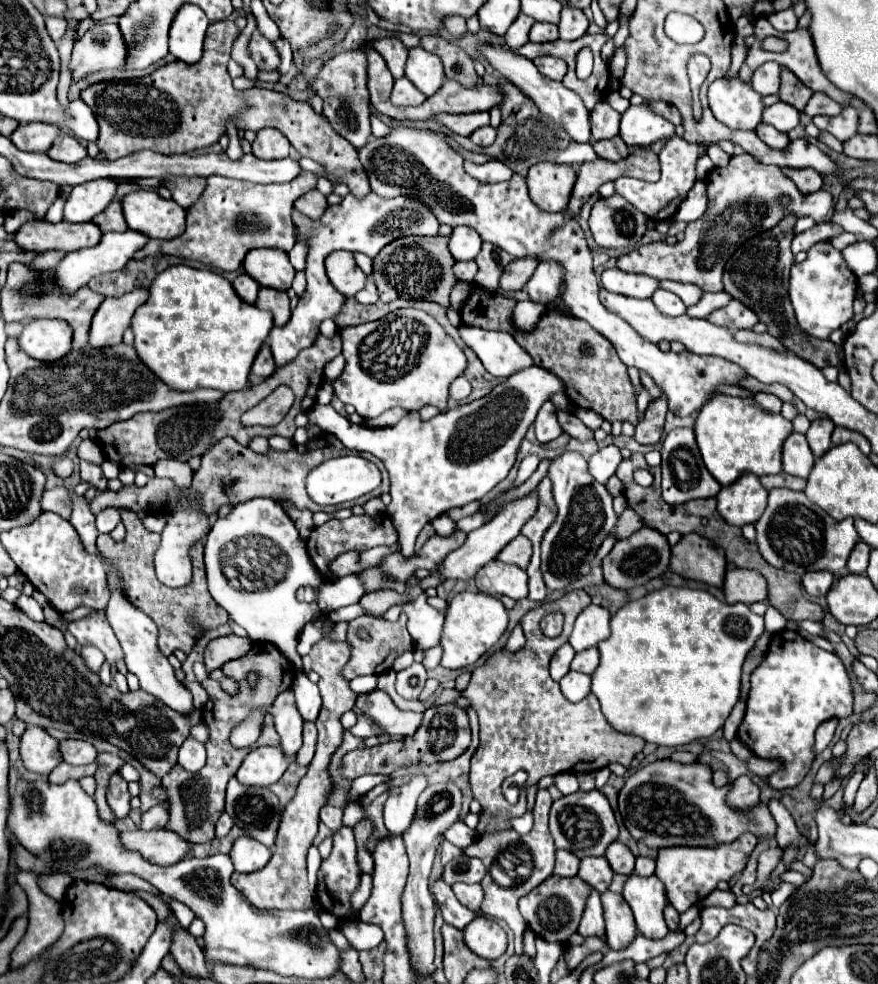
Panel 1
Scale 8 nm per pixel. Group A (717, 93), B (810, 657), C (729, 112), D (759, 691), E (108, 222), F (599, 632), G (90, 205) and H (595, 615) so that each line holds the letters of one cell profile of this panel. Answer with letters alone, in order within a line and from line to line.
A C
B D
E
F H
G

